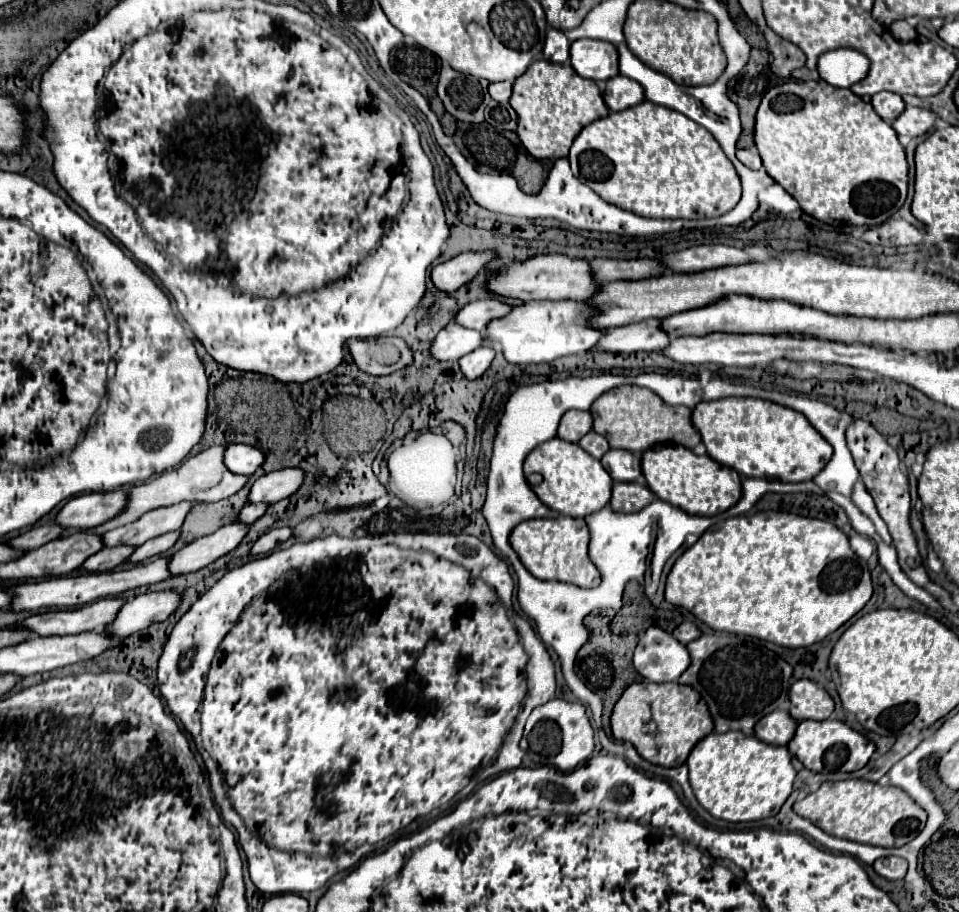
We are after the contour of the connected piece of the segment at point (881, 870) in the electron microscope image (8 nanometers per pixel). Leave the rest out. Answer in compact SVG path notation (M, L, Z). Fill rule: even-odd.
M884 857L874 863L874 869L878 875L882 875L890 881L898 881L898 879L904 879L908 863L902 857Z

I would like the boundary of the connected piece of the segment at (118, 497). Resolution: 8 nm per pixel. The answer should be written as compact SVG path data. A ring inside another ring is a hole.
M106 491L106 493L84 493L70 499L58 513L56 521L68 529L94 529L116 515L128 505L128 491Z

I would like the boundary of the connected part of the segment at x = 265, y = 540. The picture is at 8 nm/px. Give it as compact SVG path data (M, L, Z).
M280 527L280 529L272 529L268 533L264 533L254 545L252 545L252 553L254 555L264 555L272 549L276 549L278 543L284 543L288 537L292 535L290 527Z

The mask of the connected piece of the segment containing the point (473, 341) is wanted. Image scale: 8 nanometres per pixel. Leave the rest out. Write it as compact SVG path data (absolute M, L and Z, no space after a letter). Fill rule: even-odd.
M450 323L450 327L442 329L430 349L436 359L442 361L458 361L460 357L468 355L470 351L482 347L486 337L478 331L470 331L458 323Z

